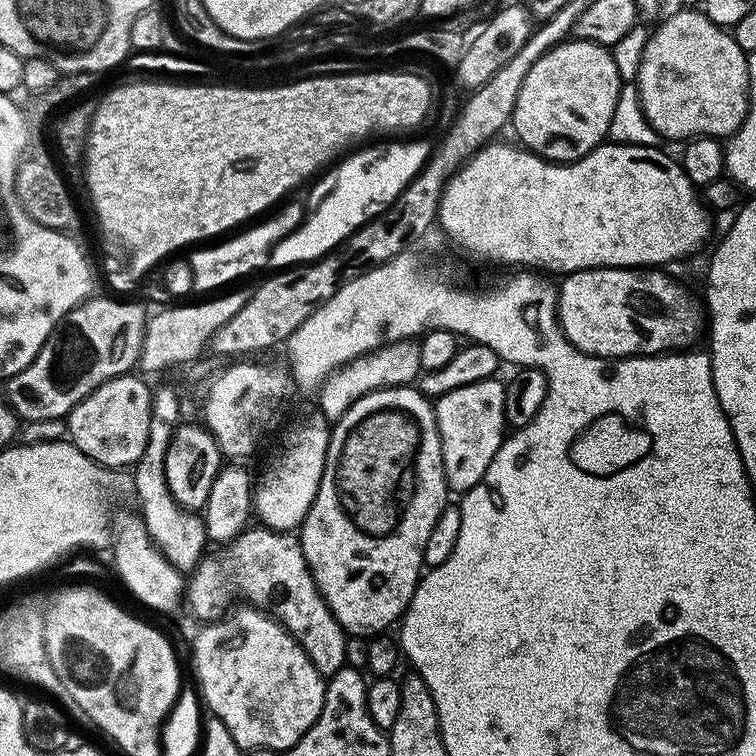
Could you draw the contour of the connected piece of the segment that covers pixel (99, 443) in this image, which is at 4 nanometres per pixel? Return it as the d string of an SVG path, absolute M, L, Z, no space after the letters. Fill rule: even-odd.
M136 374L110 378L110 382L102 382L98 390L82 398L82 402L75 404L67 414L67 439L105 470L131 469L138 458L142 458L142 450L146 450L146 438L150 438L153 389L139 378L144 379Z

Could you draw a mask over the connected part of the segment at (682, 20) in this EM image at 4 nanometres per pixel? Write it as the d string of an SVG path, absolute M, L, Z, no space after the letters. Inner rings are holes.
M703 10L696 12L676 12L672 17L661 19L655 30L649 35L646 42L645 52L642 54L641 65L638 66L637 76L635 78L635 86L640 95L642 102L642 110L646 114L646 118L650 122L650 126L656 132L657 137L668 140L682 140L681 142L689 142L696 137L715 137L727 138L733 136L734 133L742 126L742 122L748 113L748 56L738 46L738 42L732 36L731 31L726 28L720 28L714 22L710 22L710 18Z

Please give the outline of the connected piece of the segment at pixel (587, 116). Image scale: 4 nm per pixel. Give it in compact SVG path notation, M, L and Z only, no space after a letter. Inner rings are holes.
M565 39L530 66L530 74L518 90L511 131L516 131L515 139L523 147L544 160L557 164L581 160L605 143L621 83L613 53L605 45Z

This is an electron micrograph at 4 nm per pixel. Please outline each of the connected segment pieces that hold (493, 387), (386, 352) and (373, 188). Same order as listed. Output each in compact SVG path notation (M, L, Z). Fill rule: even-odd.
M500 378L470 382L470 386L462 386L458 390L450 390L450 394L435 397L436 425L442 442L442 462L449 489L453 493L463 494L469 492L484 478L486 470L490 470L490 462L494 462L494 454L503 446L506 439L506 425L504 411L506 410L505 381Z
M405 338L396 343L388 344L378 351L360 356L348 365L337 369L321 385L320 409L321 415L330 422L340 420L346 412L358 400L368 393L378 389L407 387L411 385L421 373L420 343L414 338Z
M414 140L370 146L347 153L333 167L335 179L328 178L313 190L313 196L321 198L316 208L307 213L295 231L278 242L267 265L274 270L283 270L302 263L313 263L339 247L350 233L384 212L396 200L401 190L421 171L431 155L431 149L431 142Z

